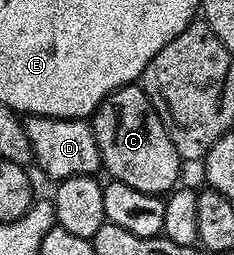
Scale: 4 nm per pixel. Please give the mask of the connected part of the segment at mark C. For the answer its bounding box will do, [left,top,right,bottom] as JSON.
[90,84,181,195]

